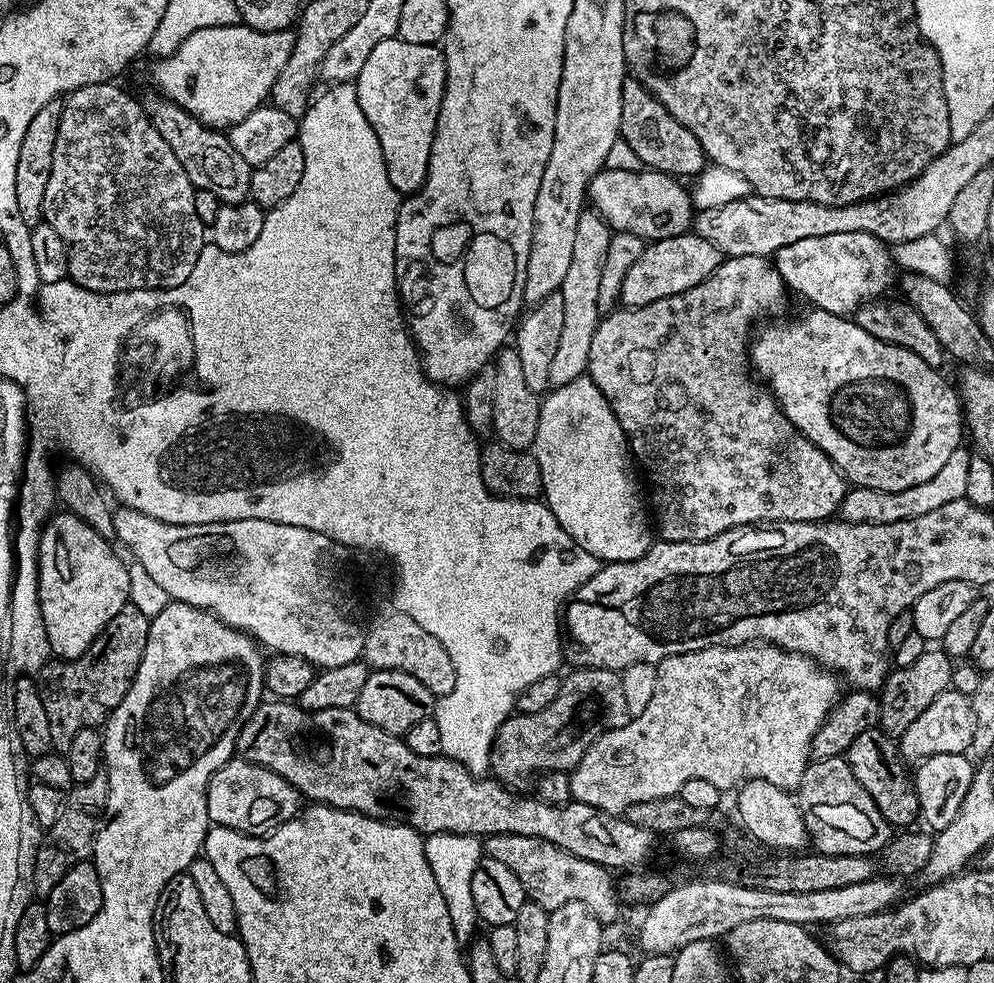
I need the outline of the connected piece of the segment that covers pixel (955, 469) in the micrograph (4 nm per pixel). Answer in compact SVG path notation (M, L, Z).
M961 446L950 454L942 470L934 474L926 482L918 482L918 486L906 486L906 490L874 490L859 486L849 487L844 500L840 504L839 515L849 524L889 524L902 522L910 518L922 518L922 514L930 514L930 510L938 510L938 506L946 506L946 502L964 499L966 494L966 474L970 471L970 458L973 453Z

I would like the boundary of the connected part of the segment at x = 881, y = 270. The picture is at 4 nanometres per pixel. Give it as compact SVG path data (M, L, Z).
M865 232L854 234L822 234L822 238L802 238L799 242L790 242L790 246L782 246L774 257L774 267L785 285L792 288L800 296L809 300L812 308L821 308L835 316L851 317L862 304L883 297L888 287L893 287L892 256L889 245Z

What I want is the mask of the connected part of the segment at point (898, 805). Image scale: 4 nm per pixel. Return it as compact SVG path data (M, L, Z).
M878 726L870 730L862 730L854 742L850 742L846 759L850 770L854 770L854 778L862 782L866 794L874 798L874 806L886 818L886 822L895 826L897 829L904 830L917 823L920 807L918 806L918 794L916 793L915 783L904 773L906 767L902 759L897 741L888 736Z

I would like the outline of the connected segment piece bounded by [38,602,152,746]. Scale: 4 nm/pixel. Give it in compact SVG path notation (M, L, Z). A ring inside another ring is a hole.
M131 602L94 638L94 642L78 658L62 660L53 658L42 666L38 674L38 687L42 706L46 706L46 719L50 722L50 738L53 745L67 746L78 730L100 728L108 723L113 710L126 698L142 654L146 654L146 642L152 621Z

